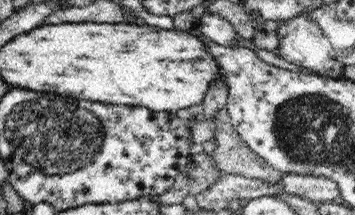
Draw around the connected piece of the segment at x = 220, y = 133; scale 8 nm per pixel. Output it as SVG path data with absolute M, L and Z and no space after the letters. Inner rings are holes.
M226 110L216 114L213 123L216 125L213 139L216 150L211 156L222 176L237 174L264 182L274 182L280 179L282 174L274 170L258 154L252 152L252 149L248 148L246 142L240 138Z

